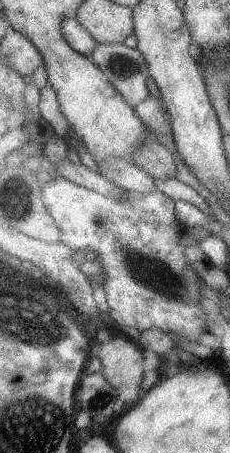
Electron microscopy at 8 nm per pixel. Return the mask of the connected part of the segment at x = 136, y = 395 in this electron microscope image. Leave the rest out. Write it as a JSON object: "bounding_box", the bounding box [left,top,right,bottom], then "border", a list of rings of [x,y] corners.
{"bounding_box":[93,336,145,408],"border":[[[125,336],[101,342],[93,348],[93,354],[104,362],[102,373],[119,390],[119,396],[127,408],[135,406],[144,395],[142,385],[145,368],[145,349],[137,340]]]}

